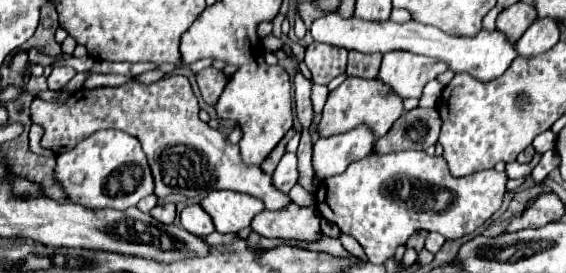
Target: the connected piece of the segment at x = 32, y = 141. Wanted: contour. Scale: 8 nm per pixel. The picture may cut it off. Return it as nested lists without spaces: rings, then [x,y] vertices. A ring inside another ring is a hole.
[[[32,124],[29,131],[29,148],[33,153],[46,156],[54,157],[54,153],[51,153],[49,150],[46,150],[40,146],[40,139],[43,135],[43,128],[37,124]]]

